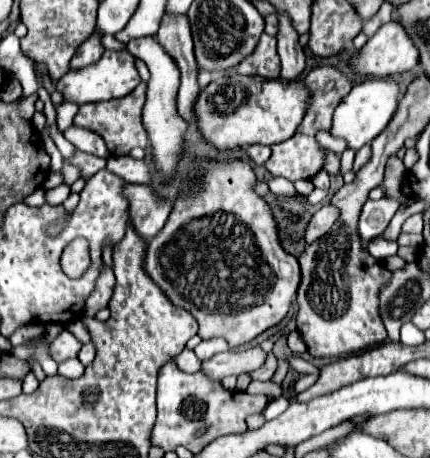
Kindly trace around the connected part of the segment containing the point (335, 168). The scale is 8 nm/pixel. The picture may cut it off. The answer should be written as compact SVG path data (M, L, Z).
M322 147L326 154L326 160L323 169L330 175L340 175L340 157L328 148Z

